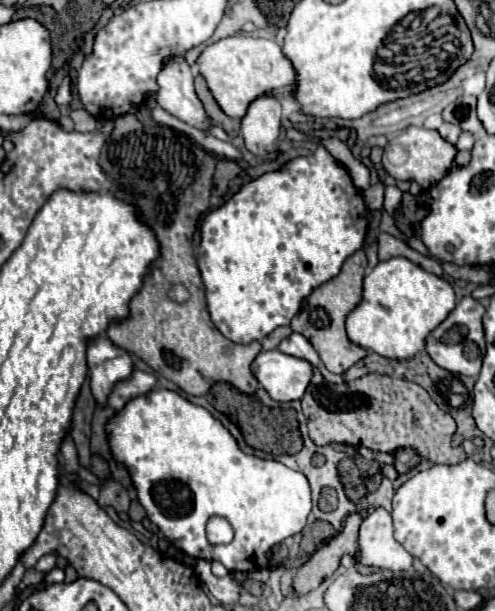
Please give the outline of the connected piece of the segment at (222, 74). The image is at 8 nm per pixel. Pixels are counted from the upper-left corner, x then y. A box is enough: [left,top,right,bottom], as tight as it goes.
[198,37,296,119]

